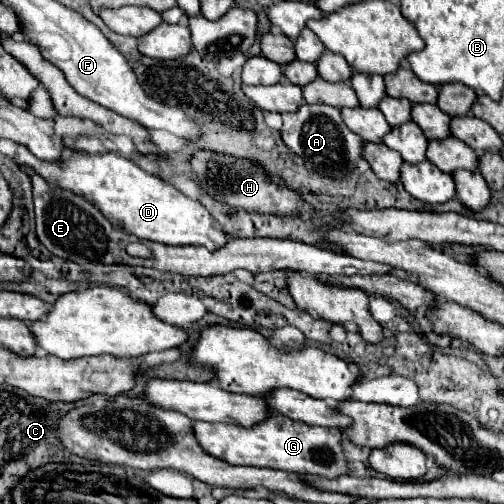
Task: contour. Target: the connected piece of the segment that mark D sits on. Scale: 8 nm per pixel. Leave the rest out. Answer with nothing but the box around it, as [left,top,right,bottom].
[14,146,230,252]

